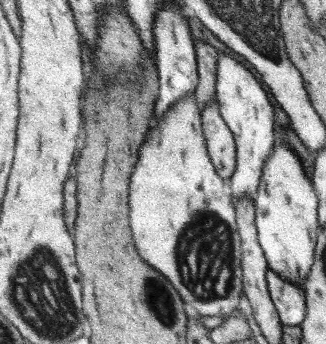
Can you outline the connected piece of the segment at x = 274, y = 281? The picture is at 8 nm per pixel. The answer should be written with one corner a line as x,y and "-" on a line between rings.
269,269
269,290
273,296
284,326
301,326
307,316
305,286
280,278
276,270

